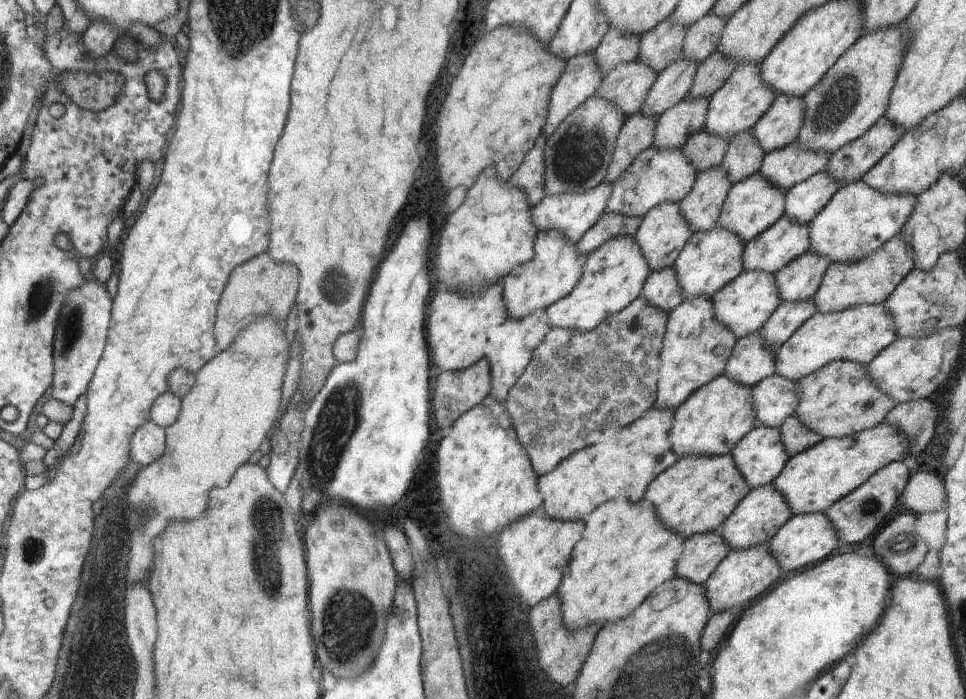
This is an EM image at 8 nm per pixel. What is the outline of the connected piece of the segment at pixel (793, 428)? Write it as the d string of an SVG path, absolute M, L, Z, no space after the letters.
M795 414L789 416L779 428L781 430L781 441L789 456L798 455L824 440L820 433L814 432L804 423L801 423Z

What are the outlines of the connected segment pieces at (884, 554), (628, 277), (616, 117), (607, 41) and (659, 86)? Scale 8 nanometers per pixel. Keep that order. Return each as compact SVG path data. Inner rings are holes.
M913 513L900 514L874 538L876 556L884 560L896 578L912 575L929 550L916 532L916 519Z
M618 235L606 241L602 246L587 254L587 262L583 268L583 276L578 286L572 290L570 295L547 306L546 312L551 320L551 326L561 329L572 329L578 331L591 331L604 322L610 315L626 308L634 299L642 296L643 284L652 270L649 268L647 257L634 238L634 235Z
M595 93L576 107L545 144L544 188L547 195L581 193L602 183L610 170L615 144L624 122L623 110L600 93Z
M614 25L608 29L592 52L597 58L597 63L603 68L605 76L613 68L638 60L640 39L640 36L625 33Z
M682 56L658 72L658 80L652 86L648 99L640 110L646 115L660 115L686 98L694 84L698 64Z

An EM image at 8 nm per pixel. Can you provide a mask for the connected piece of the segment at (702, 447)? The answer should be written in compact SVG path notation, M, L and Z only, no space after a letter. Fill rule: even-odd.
M722 374L700 387L676 408L670 439L673 451L680 457L725 455L731 454L739 442L758 425L752 387Z

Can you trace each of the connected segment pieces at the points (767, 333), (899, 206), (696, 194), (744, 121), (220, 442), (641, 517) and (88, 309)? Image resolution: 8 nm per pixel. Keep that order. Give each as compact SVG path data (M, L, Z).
M813 298L803 301L782 301L778 310L772 314L771 318L768 319L761 328L762 338L767 344L767 347L772 347L776 352L779 346L786 343L787 340L816 313L817 304L813 301Z
M855 180L840 187L826 207L822 208L809 224L811 248L817 255L829 258L831 262L855 261L870 251L883 247L884 243L896 238L911 218L915 210L917 197L914 195L897 195L890 191L881 191L871 187L866 181Z
M722 162L698 172L694 190L679 202L681 216L689 222L694 232L718 224L731 186L729 172L723 167Z
M750 61L738 65L728 80L725 80L724 84L711 94L704 130L719 135L728 133L731 138L742 131L752 130L776 98L778 94L762 80L760 64Z
M260 315L259 319L254 319L252 323L247 324L242 331L239 332L238 338L235 343L232 344L227 351L220 351L214 359L211 360L203 370L196 374L197 380L192 387L192 390L183 398L183 409L180 418L174 423L174 426L166 428L167 434L167 449L166 454L154 462L154 464L148 465L136 478L136 482L132 480L131 487L126 494L128 500L127 508L121 510L126 513L133 532L133 544L132 544L132 556L129 562L129 576L130 581L133 583L143 582L148 584L151 574L154 572L155 567L155 540L163 535L164 531L167 531L168 525L176 518L176 520L192 520L197 519L203 512L206 512L211 502L211 490L216 487L225 487L231 483L231 480L235 478L236 471L240 466L246 463L246 460L250 458L250 454L254 454L262 440L268 436L268 430L272 428L278 412L280 412L280 404L282 404L282 378L284 378L284 372L286 372L286 364L288 364L288 338L286 338L286 332L284 332L284 322L282 319L277 319L272 315Z
M618 495L614 499L607 500L606 504L602 504L600 508L596 507L590 516L584 516L584 520L588 520L588 536L583 535L583 538L575 544L574 555L572 555L570 564L568 564L568 570L564 569L563 580L557 591L558 596L561 598L564 620L569 627L584 628L592 623L600 625L604 623L612 624L615 620L623 619L625 616L630 615L631 612L634 612L656 587L668 582L670 579L680 577L680 564L684 564L684 552L688 552L688 537L683 537L680 533L671 531L661 521L655 506L649 500L632 501L622 495Z
M91 275L83 287L75 289L68 295L60 315L55 344L54 399L75 406L80 396L86 390L90 390L90 383L98 370L109 339L114 305L115 302L112 302L106 284L96 282Z

